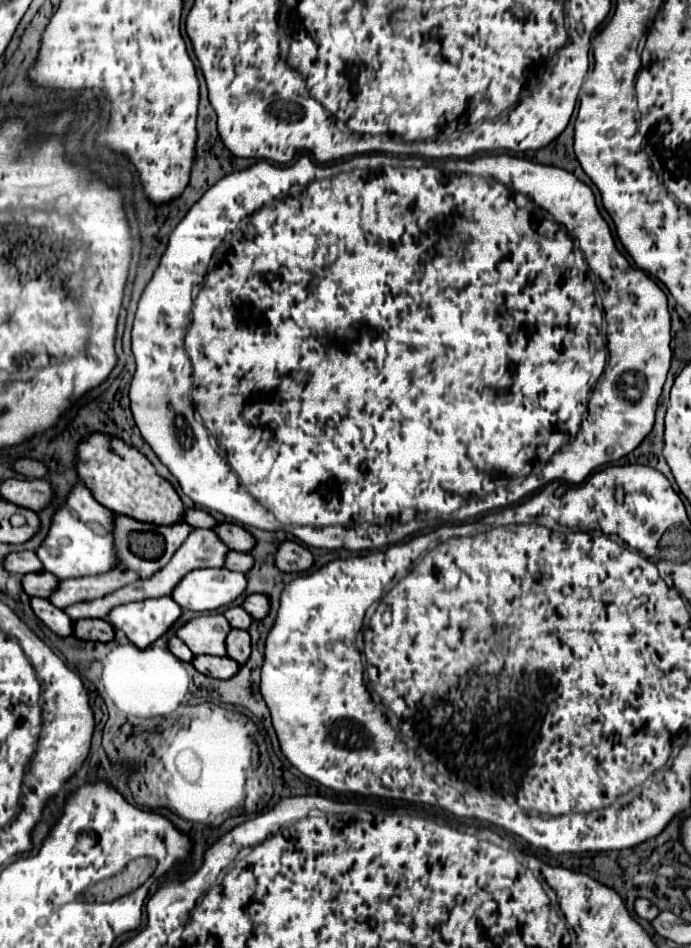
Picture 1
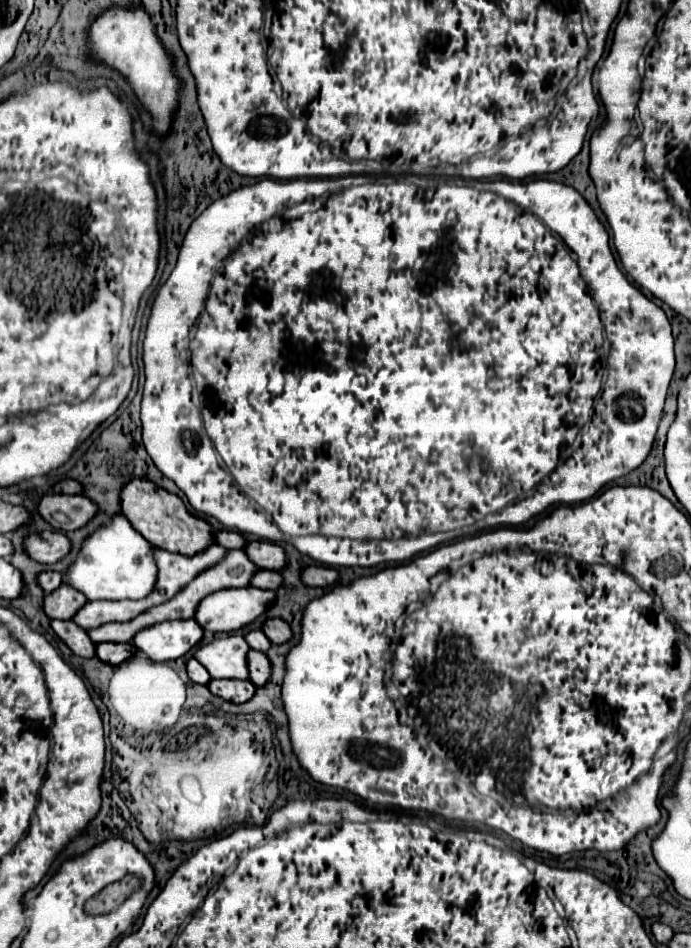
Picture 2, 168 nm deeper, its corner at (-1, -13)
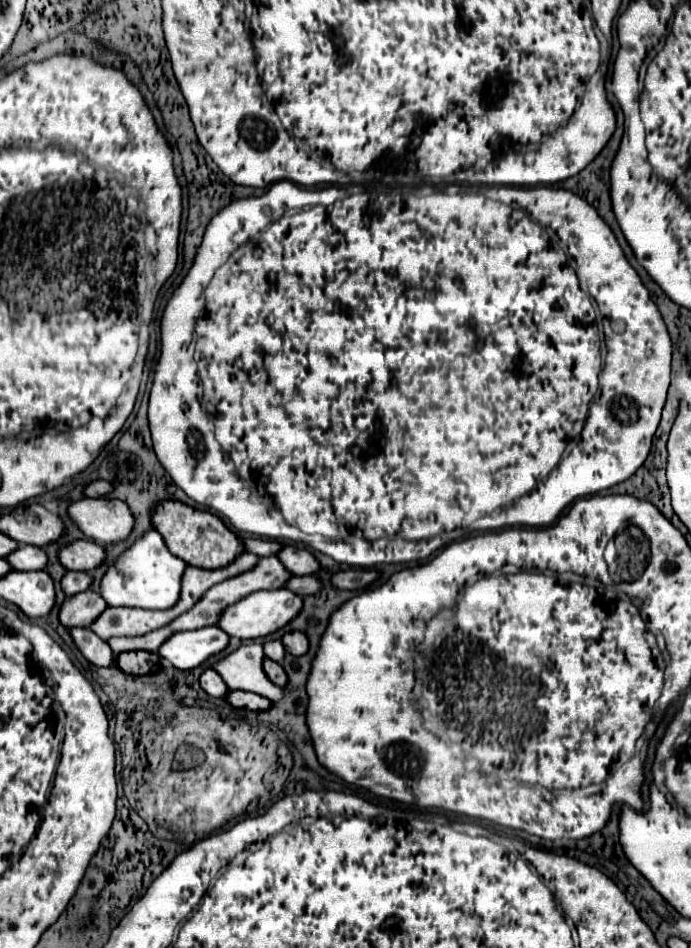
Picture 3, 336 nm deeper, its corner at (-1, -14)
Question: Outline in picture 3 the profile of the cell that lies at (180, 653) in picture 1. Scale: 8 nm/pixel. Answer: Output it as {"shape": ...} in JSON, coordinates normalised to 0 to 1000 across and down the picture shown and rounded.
{"shape":[[[298,706],[289,712],[289,725],[307,735],[327,735],[327,731],[330,731],[327,720],[321,718],[321,714],[310,706]]]}

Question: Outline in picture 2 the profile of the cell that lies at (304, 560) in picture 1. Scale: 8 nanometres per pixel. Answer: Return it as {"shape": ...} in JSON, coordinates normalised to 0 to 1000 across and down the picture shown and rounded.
{"shape":[[[449,597],[449,599],[440,599],[437,603],[437,612],[446,616],[446,618],[475,618],[475,616],[483,616],[492,612],[492,603],[486,599],[478,599],[478,597]]]}

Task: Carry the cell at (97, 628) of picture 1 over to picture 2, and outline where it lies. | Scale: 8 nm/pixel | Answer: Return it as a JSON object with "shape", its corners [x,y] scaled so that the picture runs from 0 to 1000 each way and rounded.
{"shape":[[[151,677],[139,681],[139,692],[162,703],[171,703],[191,694],[197,690],[197,684],[191,679],[168,679],[168,677]]]}

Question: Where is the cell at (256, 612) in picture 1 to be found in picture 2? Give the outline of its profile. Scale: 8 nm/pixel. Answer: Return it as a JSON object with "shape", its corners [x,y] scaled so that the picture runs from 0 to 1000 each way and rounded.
{"shape":[[[391,652],[391,654],[385,654],[379,667],[382,667],[382,669],[391,673],[391,677],[397,677],[397,679],[411,679],[411,677],[423,675],[423,665],[420,665],[420,660],[417,660],[411,654],[405,654],[405,652]]]}

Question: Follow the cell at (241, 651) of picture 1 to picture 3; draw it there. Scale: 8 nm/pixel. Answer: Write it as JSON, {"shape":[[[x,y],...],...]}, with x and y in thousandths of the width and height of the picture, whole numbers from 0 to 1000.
{"shape":[[[382,695],[382,697],[379,697],[379,704],[382,704],[385,714],[388,714],[394,720],[399,720],[399,723],[405,723],[405,725],[414,723],[414,710],[411,710],[411,706],[408,706],[405,699],[397,699],[394,695]]]}

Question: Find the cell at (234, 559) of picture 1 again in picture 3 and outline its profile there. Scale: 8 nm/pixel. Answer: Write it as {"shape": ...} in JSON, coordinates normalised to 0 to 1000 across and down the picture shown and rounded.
{"shape":[[[443,607],[443,609],[420,609],[411,619],[425,623],[428,628],[452,628],[452,626],[463,623],[466,617],[454,607]]]}

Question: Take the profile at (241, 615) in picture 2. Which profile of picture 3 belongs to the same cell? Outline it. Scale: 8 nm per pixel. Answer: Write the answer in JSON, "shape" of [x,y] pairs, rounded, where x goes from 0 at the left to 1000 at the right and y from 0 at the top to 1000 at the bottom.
{"shape":[[[397,621],[397,623],[368,623],[359,630],[347,632],[344,636],[336,636],[333,640],[324,642],[321,651],[315,653],[313,661],[318,661],[321,666],[327,666],[327,670],[333,672],[344,672],[344,674],[368,674],[368,672],[385,672],[397,666],[402,666],[405,661],[411,661],[420,653],[425,653],[431,649],[437,640],[437,630],[425,628],[417,621]]]}

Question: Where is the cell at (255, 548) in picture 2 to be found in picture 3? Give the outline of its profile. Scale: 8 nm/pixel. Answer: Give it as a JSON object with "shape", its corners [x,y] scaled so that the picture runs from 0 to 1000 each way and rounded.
{"shape":[[[414,575],[399,585],[414,602],[423,607],[452,607],[460,602],[460,592],[446,579],[434,579],[425,575]]]}

